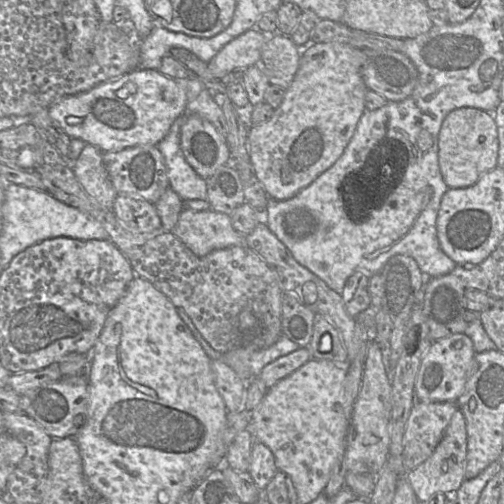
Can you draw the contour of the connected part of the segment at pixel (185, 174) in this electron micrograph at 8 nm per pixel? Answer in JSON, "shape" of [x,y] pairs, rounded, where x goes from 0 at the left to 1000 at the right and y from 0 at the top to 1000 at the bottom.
{"shape":[[[369,226],[355,230],[310,292],[327,317],[335,373],[363,399],[411,397],[409,359],[369,319],[357,290],[359,254],[367,240]]]}

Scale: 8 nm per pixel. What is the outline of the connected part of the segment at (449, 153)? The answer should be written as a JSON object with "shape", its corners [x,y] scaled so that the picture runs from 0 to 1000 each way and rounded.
{"shape":[[[937,212],[897,218],[881,236],[869,270],[869,315],[889,373],[942,365],[962,343],[986,331],[988,258],[978,224]]]}

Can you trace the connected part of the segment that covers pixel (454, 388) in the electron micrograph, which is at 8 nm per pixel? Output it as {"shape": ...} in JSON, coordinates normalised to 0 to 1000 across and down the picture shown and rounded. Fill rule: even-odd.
{"shape":[[[905,661],[857,677],[841,702],[823,754],[823,784],[837,798],[905,796],[937,732],[944,696],[933,669]]]}

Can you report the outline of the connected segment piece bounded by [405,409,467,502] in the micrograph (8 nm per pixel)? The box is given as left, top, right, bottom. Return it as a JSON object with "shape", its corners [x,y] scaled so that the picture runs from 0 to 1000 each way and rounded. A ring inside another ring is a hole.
{"shape":[[[907,812],[883,853],[879,869],[857,903],[819,933],[806,938],[831,994],[847,996],[865,978],[907,974],[923,952],[923,913],[927,901],[925,835],[915,813]]]}

